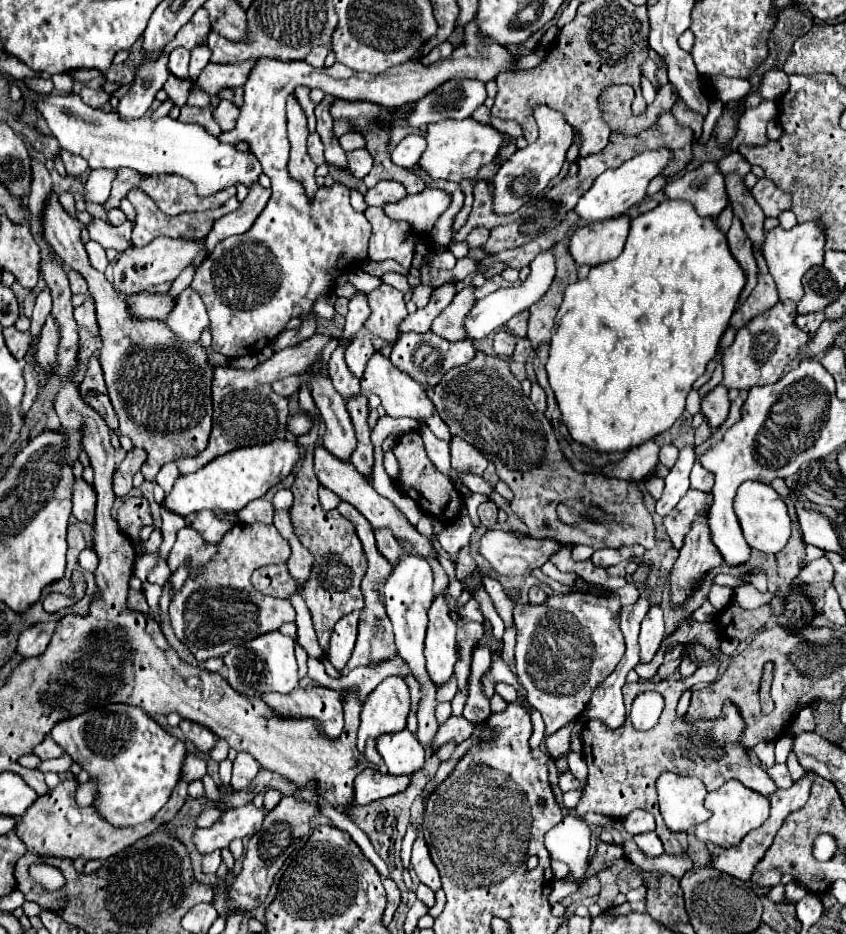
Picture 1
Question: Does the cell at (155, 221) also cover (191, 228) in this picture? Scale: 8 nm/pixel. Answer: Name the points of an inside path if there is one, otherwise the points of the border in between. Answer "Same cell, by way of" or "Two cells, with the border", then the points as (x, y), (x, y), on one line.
Same cell, by way of (170, 228)

